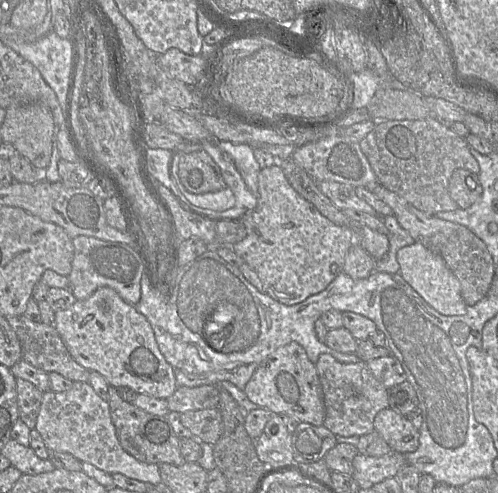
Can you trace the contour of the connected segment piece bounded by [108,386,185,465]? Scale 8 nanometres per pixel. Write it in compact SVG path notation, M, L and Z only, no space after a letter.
M110 386L108 390L110 414L116 434L122 448L135 459L146 464L169 463L181 465L185 462L181 454L181 439L174 432L167 415L150 414L134 404L123 400L118 388Z

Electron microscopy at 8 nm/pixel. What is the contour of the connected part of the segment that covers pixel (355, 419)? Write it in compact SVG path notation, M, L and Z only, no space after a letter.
M323 353L315 366L325 405L323 426L334 435L343 437L362 436L374 431L376 414L389 406L388 388L373 376L366 362L341 363L332 355Z

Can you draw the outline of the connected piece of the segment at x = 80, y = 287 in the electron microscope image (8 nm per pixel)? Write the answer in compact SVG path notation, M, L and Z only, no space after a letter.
M78 236L73 239L74 257L68 278L76 300L90 297L101 287L114 289L128 304L136 306L141 298L142 264L135 248L127 244L104 241L94 237Z

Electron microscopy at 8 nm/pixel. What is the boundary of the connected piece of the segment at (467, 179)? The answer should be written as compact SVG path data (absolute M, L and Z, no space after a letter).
M461 168L456 169L449 179L448 192L459 208L469 208L482 194L478 174Z

